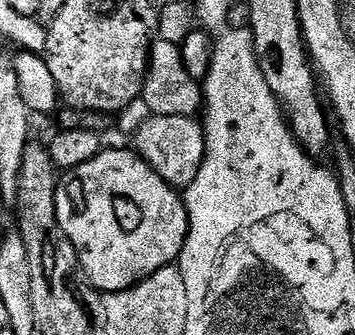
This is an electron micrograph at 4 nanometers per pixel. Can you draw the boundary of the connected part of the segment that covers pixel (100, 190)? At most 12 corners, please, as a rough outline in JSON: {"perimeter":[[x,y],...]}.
{"perimeter":[[138,152],[62,173],[57,222],[99,294],[178,261],[187,207]]}

